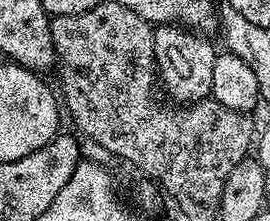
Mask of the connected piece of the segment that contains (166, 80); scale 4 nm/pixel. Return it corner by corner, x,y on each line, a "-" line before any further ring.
159,24
154,27
156,75
159,84
165,87
164,95
170,101
184,106
194,100
207,100
213,95
211,77
218,49
213,48
212,39
198,34
180,24

